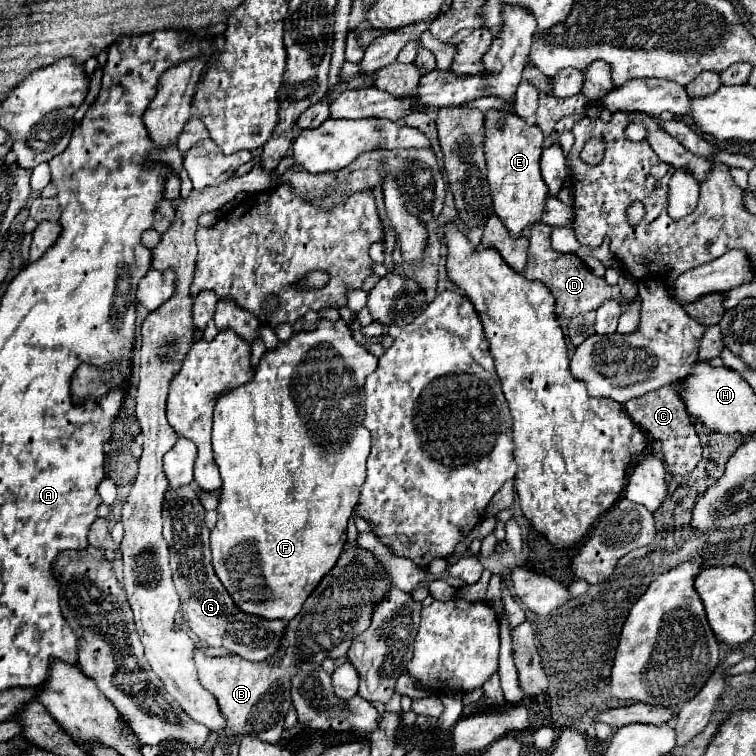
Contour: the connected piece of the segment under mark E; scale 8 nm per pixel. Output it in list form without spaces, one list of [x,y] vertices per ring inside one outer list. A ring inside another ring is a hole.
[[[488,109],[484,115],[484,155],[488,167],[488,185],[494,203],[494,213],[508,227],[512,237],[518,237],[526,227],[540,221],[544,199],[548,195],[540,173],[540,153],[544,135],[538,127],[528,125],[516,113]],[[502,121],[504,125],[498,125]]]

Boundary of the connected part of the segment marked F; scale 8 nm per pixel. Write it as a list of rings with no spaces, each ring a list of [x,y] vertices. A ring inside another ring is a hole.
[[[340,317],[338,321],[326,321],[320,319],[318,327],[312,331],[298,331],[292,333],[292,337],[288,341],[278,341],[276,349],[268,349],[260,363],[254,367],[254,377],[240,387],[234,387],[226,393],[222,393],[216,401],[214,407],[214,429],[212,429],[212,449],[214,449],[214,459],[220,467],[220,475],[222,475],[222,487],[220,487],[220,503],[218,503],[218,521],[216,527],[210,531],[210,543],[212,543],[212,563],[214,563],[214,571],[218,575],[218,579],[222,581],[222,585],[228,589],[230,597],[234,599],[234,603],[238,605],[238,609],[250,613],[250,615],[258,615],[264,619],[284,619],[290,621],[302,607],[302,603],[306,601],[306,597],[316,589],[316,585],[320,583],[320,579],[334,567],[334,563],[338,561],[338,555],[342,553],[342,547],[346,543],[346,525],[350,519],[350,513],[354,509],[354,505],[358,503],[360,497],[360,487],[366,479],[366,457],[370,453],[370,433],[362,427],[362,401],[364,401],[364,379],[376,369],[378,357],[372,355],[364,345],[360,345],[354,339],[354,333],[350,329],[350,325]],[[312,413],[336,413],[336,443],[334,441],[326,441],[320,433],[316,433],[310,427],[312,421]]]

